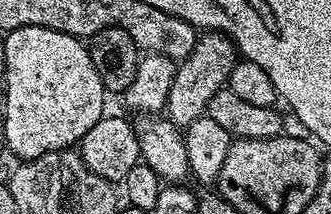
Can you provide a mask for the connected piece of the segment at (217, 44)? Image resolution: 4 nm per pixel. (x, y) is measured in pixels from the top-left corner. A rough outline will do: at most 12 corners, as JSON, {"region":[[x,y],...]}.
{"region":[[219,30],[174,71],[165,117],[185,128],[227,89],[240,61]]}

